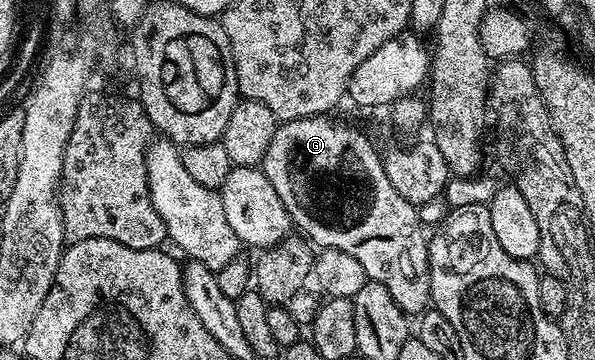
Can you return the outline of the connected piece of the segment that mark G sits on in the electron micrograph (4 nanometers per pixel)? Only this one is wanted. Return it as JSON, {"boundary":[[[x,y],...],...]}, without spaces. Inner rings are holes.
{"boundary":[[[325,114],[283,121],[277,127],[274,138],[270,138],[270,146],[266,146],[263,172],[289,212],[293,225],[313,245],[343,250],[345,254],[358,258],[368,279],[386,286],[386,290],[390,290],[390,298],[398,302],[404,313],[419,314],[429,307],[432,295],[428,269],[429,237],[426,232],[424,236],[426,228],[420,221],[417,205],[406,202],[406,198],[394,190],[381,153],[376,153],[367,134],[359,132],[352,124],[343,124],[332,118]]]}

